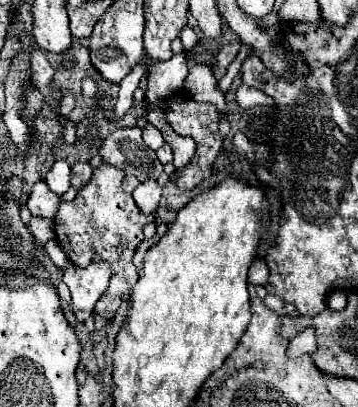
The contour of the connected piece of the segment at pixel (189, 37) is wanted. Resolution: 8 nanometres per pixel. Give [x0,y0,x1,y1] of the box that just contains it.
[179,26,197,54]

